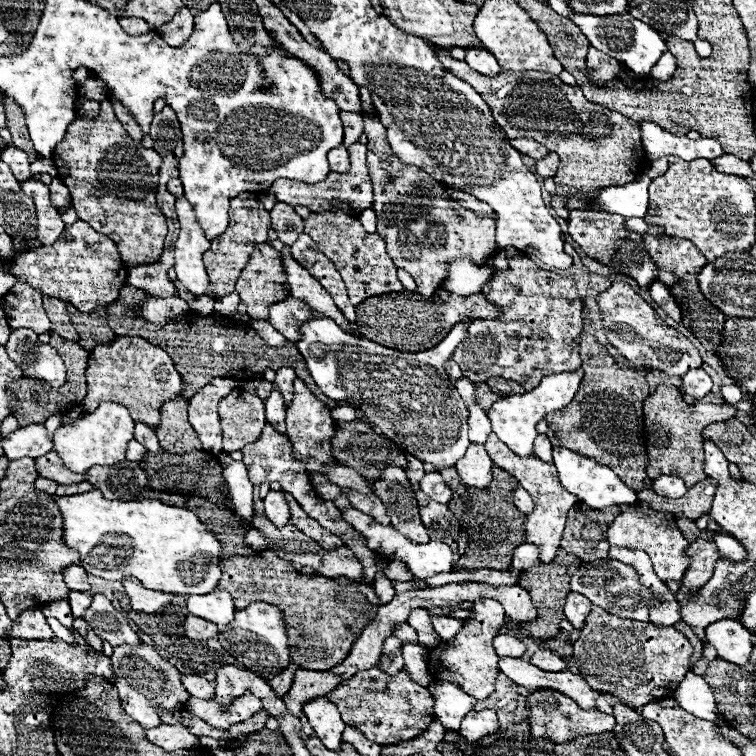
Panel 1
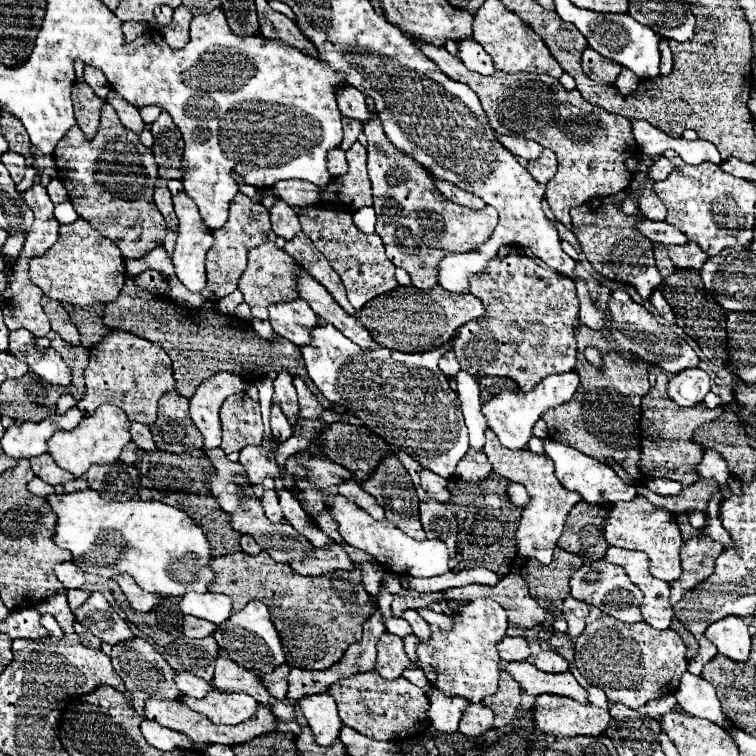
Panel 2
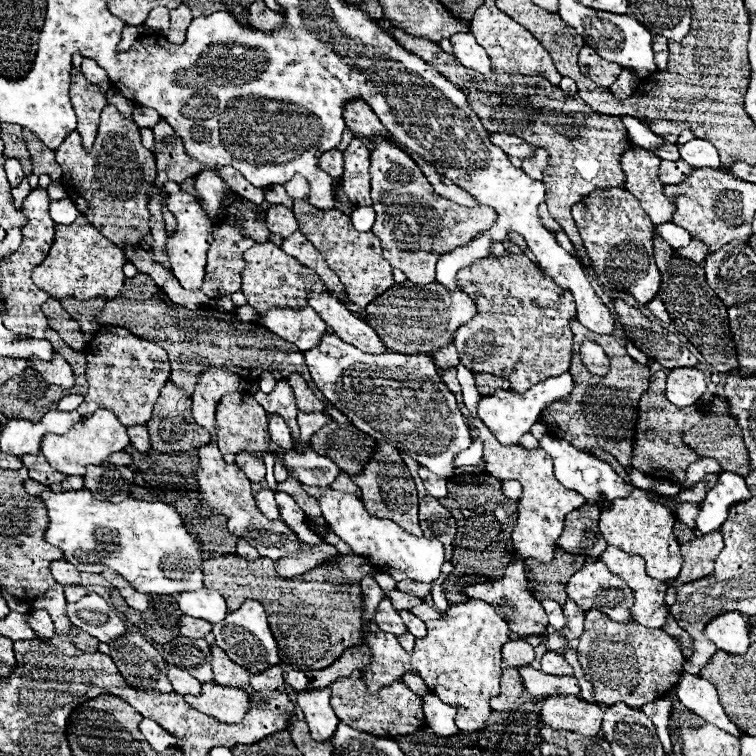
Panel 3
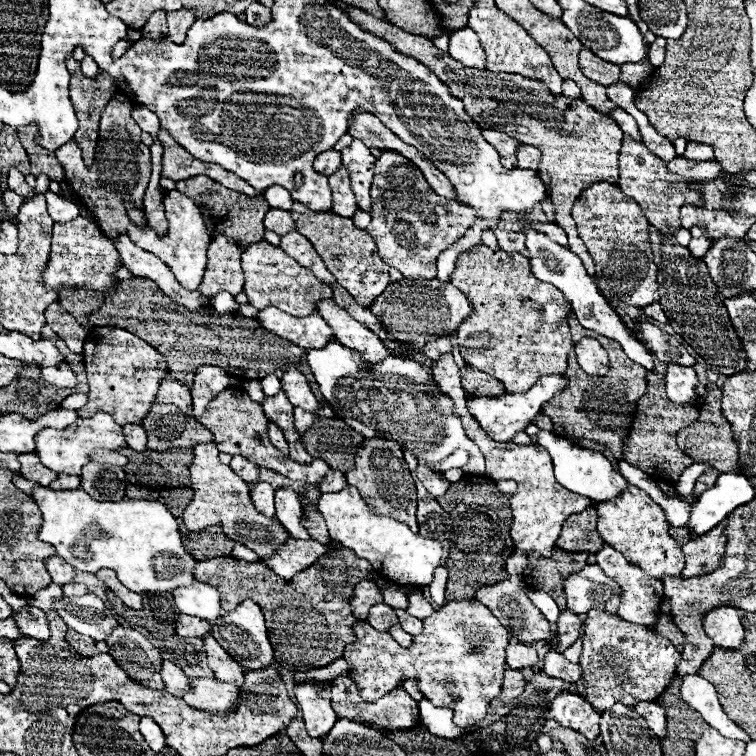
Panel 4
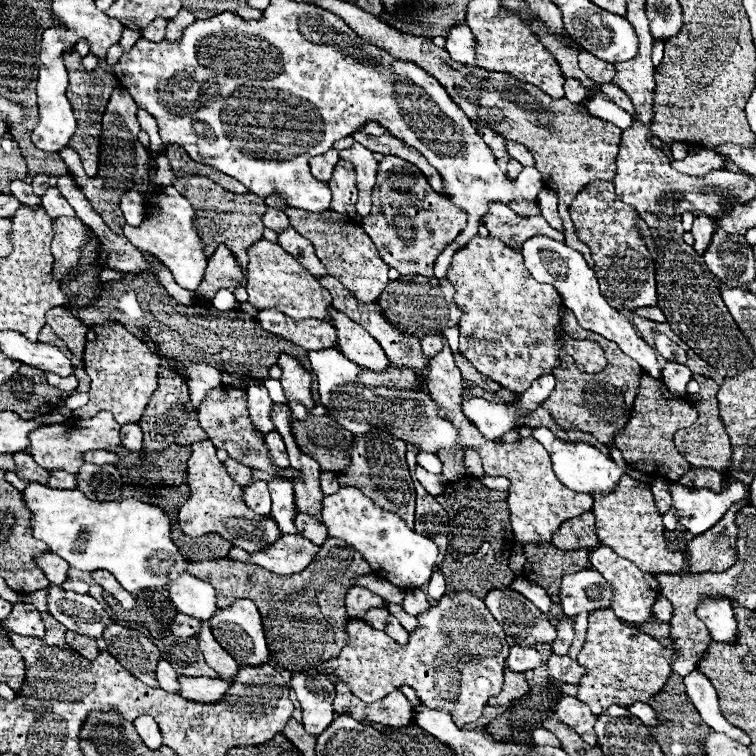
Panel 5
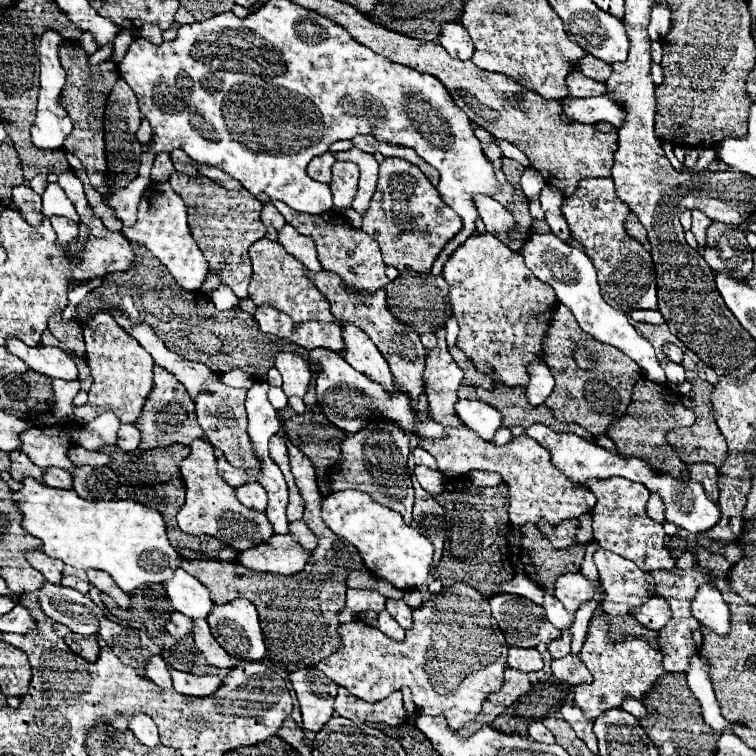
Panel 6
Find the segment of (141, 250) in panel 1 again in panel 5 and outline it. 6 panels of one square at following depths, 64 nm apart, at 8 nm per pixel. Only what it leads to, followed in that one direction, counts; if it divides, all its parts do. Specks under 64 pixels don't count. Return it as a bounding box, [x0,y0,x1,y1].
[60,88,150,234]

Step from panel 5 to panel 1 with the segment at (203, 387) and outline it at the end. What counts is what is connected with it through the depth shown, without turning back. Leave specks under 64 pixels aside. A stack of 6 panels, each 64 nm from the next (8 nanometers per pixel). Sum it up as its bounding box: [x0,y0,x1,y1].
[188,376,242,454]

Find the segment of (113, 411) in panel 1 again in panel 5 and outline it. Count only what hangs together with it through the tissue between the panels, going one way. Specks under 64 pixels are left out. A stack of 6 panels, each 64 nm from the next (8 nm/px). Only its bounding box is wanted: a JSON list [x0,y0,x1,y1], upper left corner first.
[28,410,120,474]

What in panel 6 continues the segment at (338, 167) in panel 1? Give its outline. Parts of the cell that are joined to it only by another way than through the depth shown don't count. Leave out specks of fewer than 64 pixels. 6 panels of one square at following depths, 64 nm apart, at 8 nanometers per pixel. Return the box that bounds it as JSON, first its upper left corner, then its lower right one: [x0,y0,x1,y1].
[308,152,336,184]

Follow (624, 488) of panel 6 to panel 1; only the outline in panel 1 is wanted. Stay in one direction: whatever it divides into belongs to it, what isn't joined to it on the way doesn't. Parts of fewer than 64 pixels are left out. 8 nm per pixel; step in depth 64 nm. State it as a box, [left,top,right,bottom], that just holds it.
[606,502,690,582]

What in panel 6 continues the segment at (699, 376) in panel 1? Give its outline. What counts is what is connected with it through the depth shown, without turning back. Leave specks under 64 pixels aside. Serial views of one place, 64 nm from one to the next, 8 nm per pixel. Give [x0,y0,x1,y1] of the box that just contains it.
[660,360,686,386]

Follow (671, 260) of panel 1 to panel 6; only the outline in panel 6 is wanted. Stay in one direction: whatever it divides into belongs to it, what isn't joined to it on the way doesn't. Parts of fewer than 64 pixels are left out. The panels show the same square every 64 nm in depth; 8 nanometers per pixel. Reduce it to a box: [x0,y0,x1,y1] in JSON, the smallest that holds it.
[692,212,712,252]

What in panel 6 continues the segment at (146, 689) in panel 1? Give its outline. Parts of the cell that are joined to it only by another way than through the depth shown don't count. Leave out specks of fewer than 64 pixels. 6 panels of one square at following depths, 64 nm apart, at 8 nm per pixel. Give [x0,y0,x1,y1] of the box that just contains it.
[98,620,160,676]

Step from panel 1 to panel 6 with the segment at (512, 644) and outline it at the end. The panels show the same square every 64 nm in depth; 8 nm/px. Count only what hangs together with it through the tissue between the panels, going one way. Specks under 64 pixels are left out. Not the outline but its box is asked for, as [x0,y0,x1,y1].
[506,648,544,672]

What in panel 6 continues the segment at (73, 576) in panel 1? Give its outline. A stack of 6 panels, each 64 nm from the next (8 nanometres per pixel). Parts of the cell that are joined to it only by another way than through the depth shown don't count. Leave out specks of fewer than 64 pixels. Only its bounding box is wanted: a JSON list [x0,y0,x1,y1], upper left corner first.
[26,550,64,584]

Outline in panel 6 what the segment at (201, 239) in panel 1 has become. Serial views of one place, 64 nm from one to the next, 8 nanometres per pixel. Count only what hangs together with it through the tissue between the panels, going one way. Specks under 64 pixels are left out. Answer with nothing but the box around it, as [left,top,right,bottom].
[122,182,208,290]

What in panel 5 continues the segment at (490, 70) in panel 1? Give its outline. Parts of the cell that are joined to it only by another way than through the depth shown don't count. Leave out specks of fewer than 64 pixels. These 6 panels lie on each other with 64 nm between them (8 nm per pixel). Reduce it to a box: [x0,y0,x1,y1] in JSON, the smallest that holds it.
[446,24,478,66]

